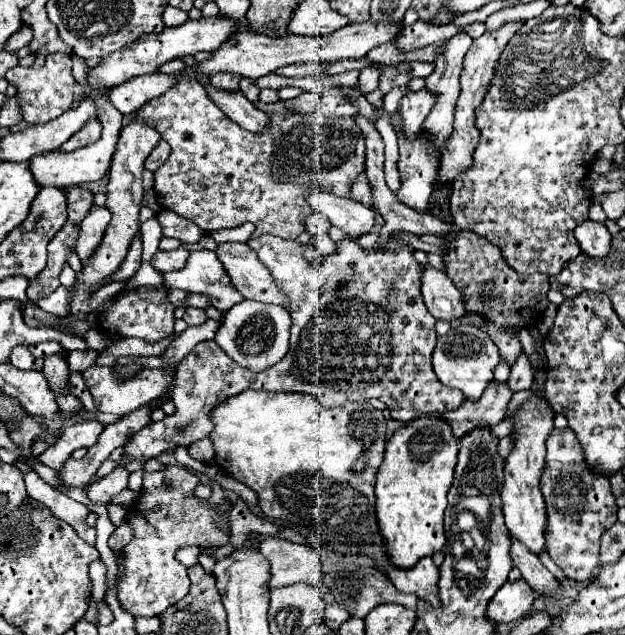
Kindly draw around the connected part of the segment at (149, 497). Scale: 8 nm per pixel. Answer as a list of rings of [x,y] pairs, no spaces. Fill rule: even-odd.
[[[179,465],[167,467],[165,471],[143,475],[143,489],[127,513],[129,525],[133,527],[135,533],[131,543],[123,549],[125,575],[119,581],[121,607],[131,615],[157,617],[167,607],[171,607],[173,603],[187,595],[189,591],[187,567],[175,559],[175,551],[179,547],[183,545],[223,547],[229,541],[229,537],[221,529],[217,529],[213,517],[221,511],[231,509],[231,503],[225,501],[217,509],[205,507],[203,499],[191,495],[197,483],[199,483],[197,475]],[[165,481],[171,483],[169,489],[163,487]]]

